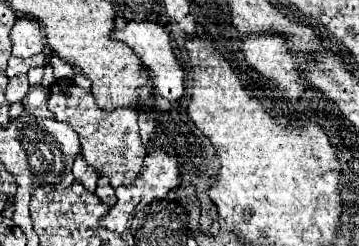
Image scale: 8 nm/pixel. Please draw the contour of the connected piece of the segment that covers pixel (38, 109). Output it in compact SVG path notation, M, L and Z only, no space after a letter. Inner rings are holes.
M31 86L27 96L23 98L23 106L25 112L29 116L39 116L39 118L53 118L53 112L47 110L47 98L49 98L49 90L43 86Z

